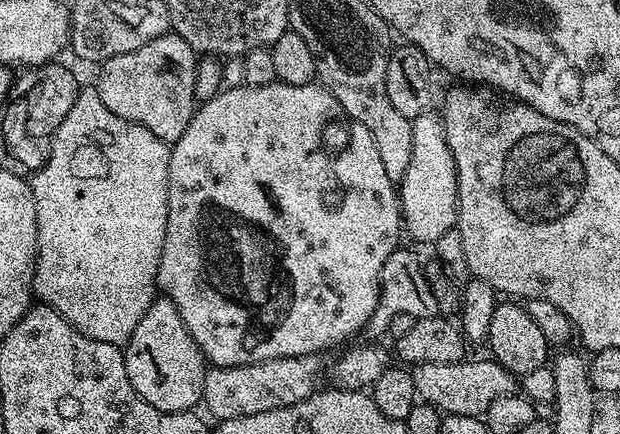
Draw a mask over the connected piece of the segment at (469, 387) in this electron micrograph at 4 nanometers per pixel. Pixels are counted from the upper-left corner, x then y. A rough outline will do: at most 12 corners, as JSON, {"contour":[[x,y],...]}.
{"contour":[[493,358],[413,365],[418,400],[448,416],[485,417],[515,395]]}

